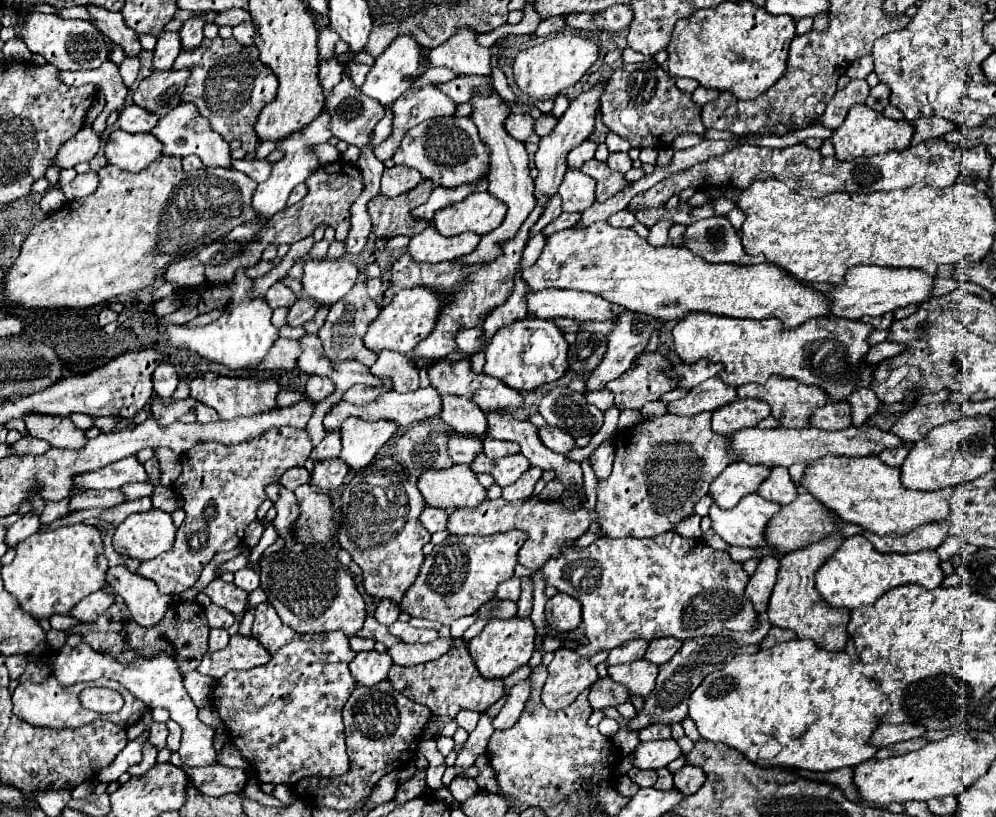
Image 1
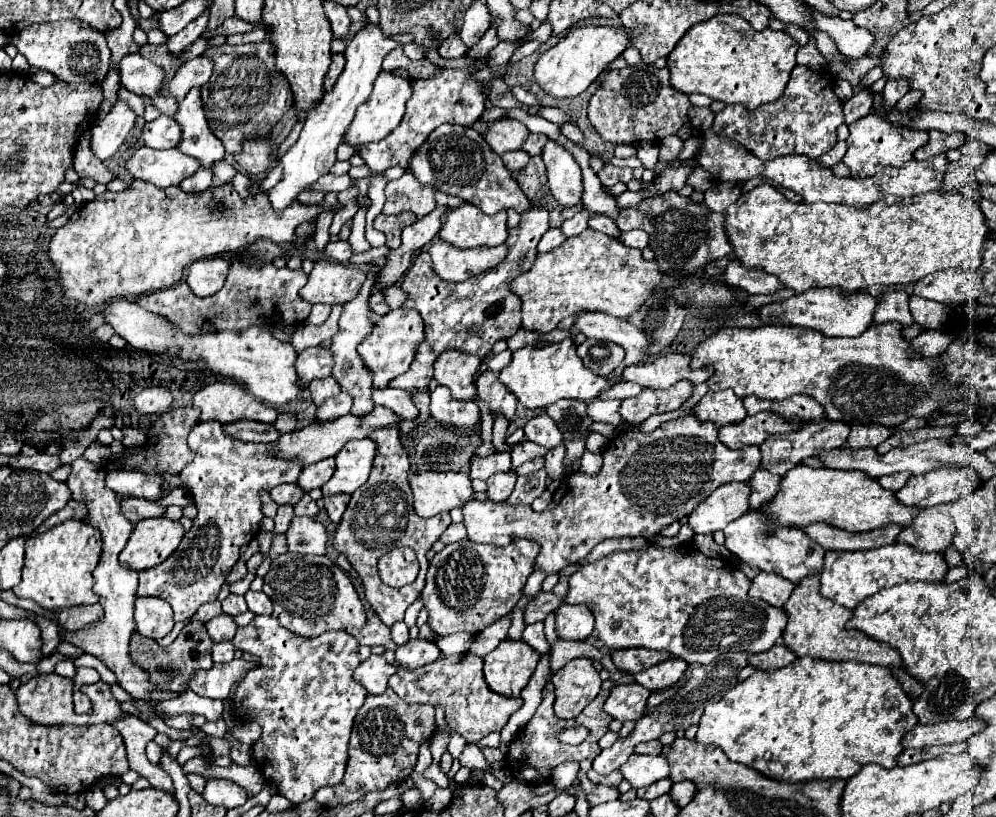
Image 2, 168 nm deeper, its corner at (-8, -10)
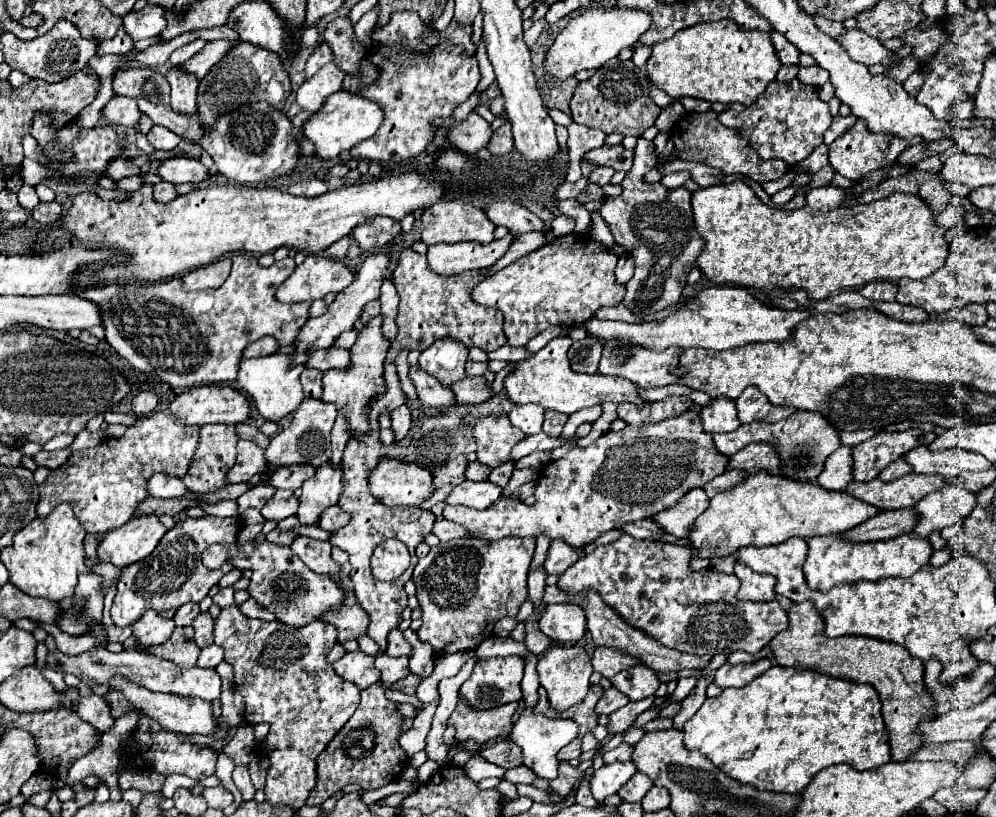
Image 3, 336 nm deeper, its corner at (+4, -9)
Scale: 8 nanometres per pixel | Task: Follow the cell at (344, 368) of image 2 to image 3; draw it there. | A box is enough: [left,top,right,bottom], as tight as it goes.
[328,416,350,466]

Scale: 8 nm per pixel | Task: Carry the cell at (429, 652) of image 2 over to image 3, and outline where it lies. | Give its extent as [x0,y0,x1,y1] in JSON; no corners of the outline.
[376,654,410,688]

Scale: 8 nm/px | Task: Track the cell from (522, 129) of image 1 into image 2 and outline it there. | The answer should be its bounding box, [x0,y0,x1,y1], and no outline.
[484,119,530,153]

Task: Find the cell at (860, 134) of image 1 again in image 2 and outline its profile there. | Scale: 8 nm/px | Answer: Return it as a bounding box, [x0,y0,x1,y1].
[844,113,928,177]

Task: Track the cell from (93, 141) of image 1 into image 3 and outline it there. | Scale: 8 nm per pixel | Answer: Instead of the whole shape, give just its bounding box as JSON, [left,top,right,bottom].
[102,96,142,128]

